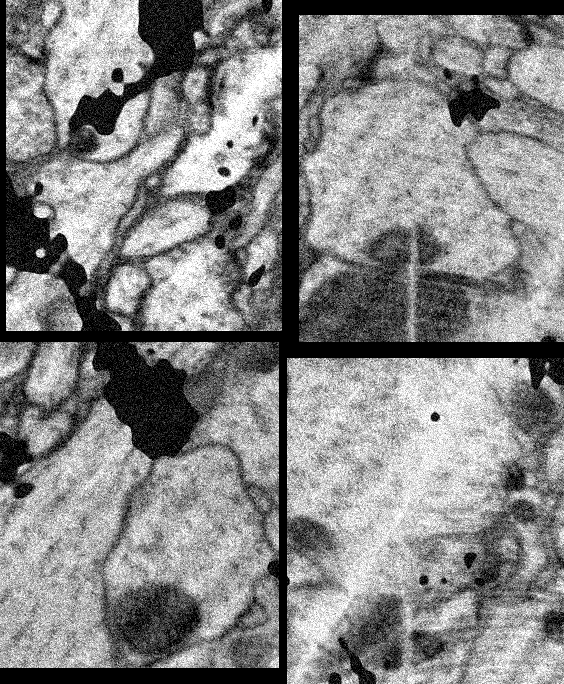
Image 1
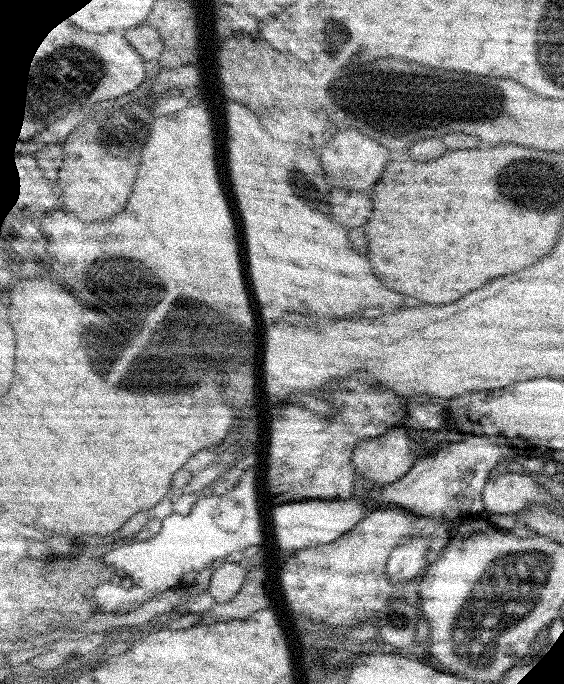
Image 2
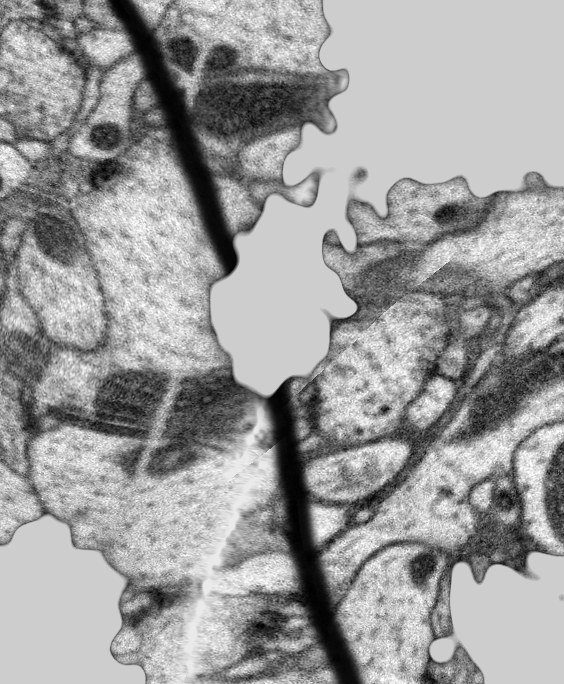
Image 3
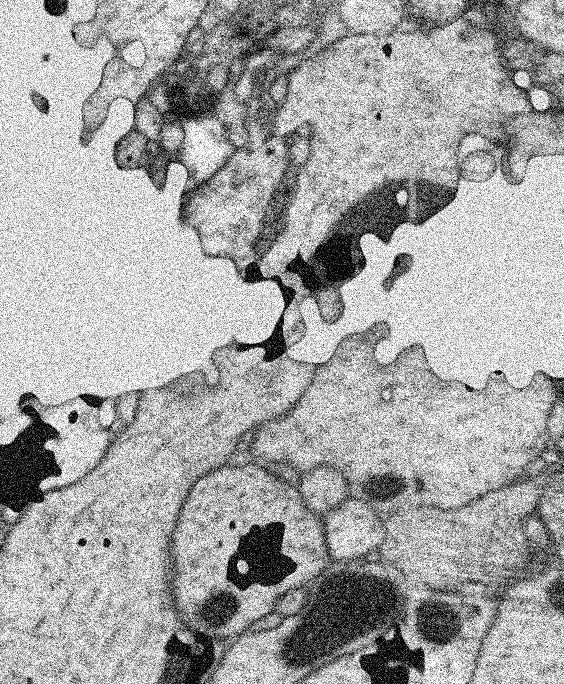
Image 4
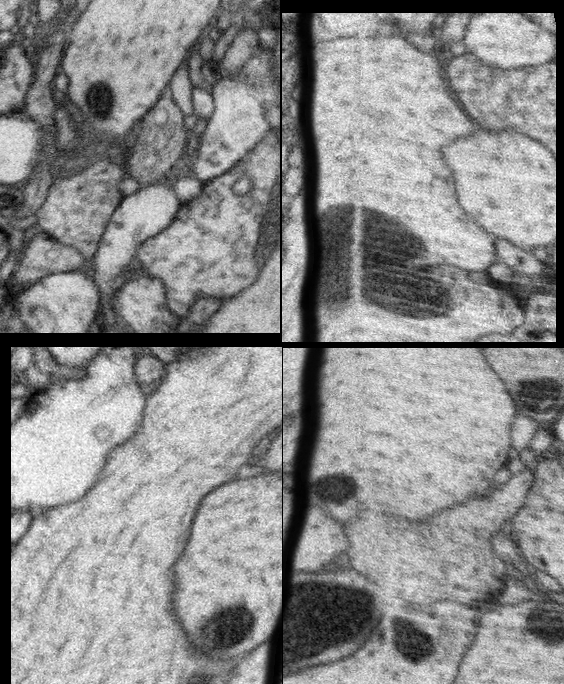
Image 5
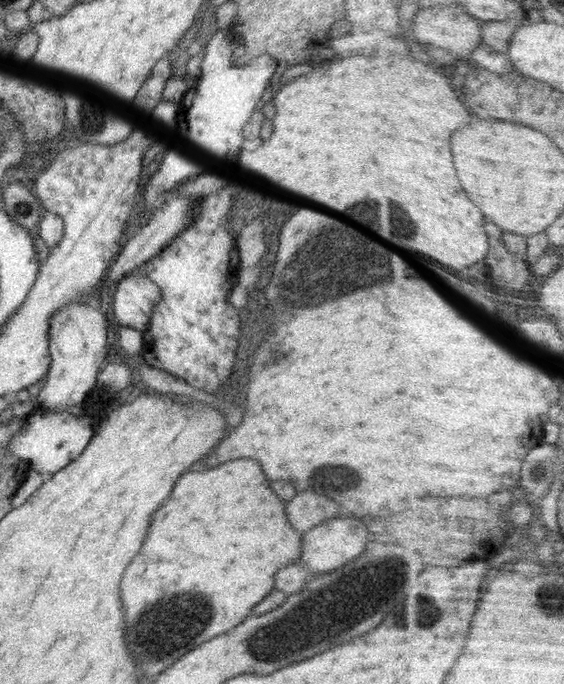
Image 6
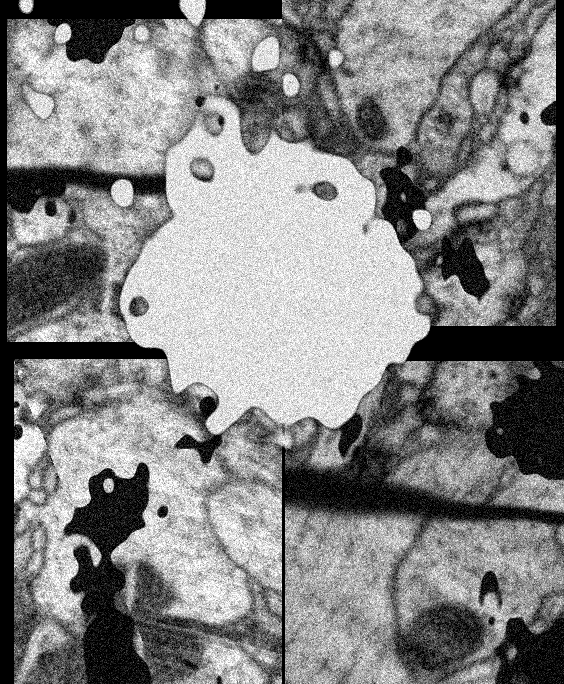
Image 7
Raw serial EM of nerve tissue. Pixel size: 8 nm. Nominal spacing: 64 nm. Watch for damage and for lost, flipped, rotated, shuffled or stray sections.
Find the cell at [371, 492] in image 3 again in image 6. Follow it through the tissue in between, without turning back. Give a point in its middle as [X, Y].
[78, 339]

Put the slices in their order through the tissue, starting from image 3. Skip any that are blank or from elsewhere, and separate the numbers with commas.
3, 1, 6, 7, 2, 5, 4

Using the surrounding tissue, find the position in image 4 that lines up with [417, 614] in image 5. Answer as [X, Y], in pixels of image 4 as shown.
[441, 595]

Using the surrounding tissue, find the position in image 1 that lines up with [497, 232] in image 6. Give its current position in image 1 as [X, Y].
[534, 236]

